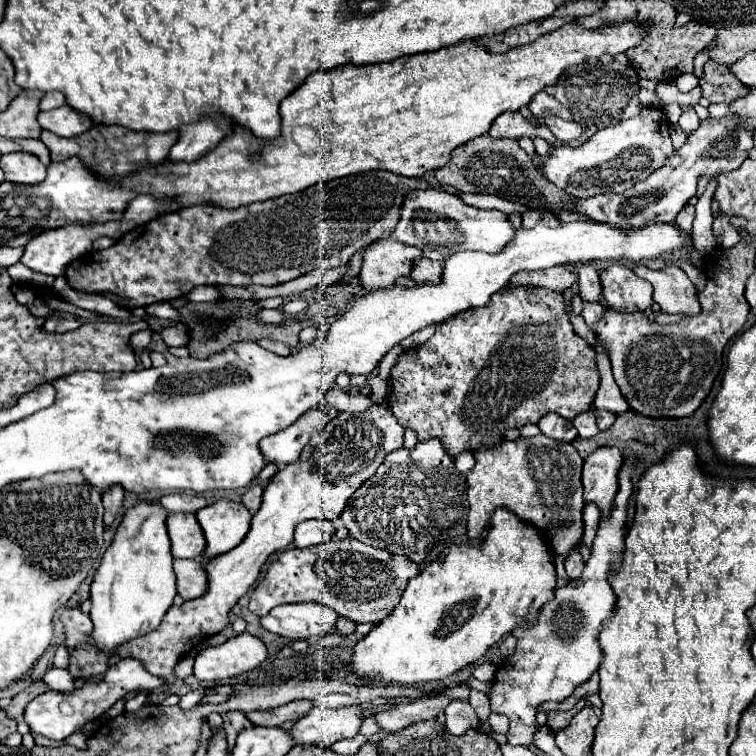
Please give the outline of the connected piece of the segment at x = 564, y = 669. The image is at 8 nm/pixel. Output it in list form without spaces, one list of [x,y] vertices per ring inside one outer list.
[[[623,461],[619,469],[619,493],[615,497],[615,511],[611,511],[611,519],[601,521],[583,575],[577,581],[573,579],[567,585],[555,589],[553,601],[541,607],[535,625],[513,627],[511,631],[511,635],[517,639],[515,653],[513,657],[509,657],[509,663],[503,663],[497,669],[493,687],[489,691],[491,711],[509,717],[507,741],[511,745],[531,745],[533,735],[539,729],[535,721],[537,707],[545,701],[567,699],[575,691],[575,687],[589,681],[589,677],[601,665],[601,621],[607,619],[615,609],[615,593],[607,583],[607,571],[609,563],[617,563],[621,559],[633,469],[633,463]]]

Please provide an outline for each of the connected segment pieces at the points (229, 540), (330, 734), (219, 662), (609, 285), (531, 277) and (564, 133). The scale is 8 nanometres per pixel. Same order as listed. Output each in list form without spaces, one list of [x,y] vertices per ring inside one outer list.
[[[219,499],[213,505],[199,509],[195,515],[207,539],[203,563],[209,557],[227,553],[237,547],[247,535],[253,517],[243,503],[231,503],[227,499]]]
[[[359,705],[339,709],[313,707],[303,719],[293,725],[291,737],[297,745],[331,747],[341,739],[355,737],[363,719],[363,709]]]
[[[241,633],[219,647],[205,647],[195,657],[193,675],[205,683],[221,683],[255,669],[267,657],[261,639]]]
[[[611,265],[601,273],[607,307],[617,311],[647,311],[653,303],[653,287],[637,277],[631,267]]]
[[[551,267],[543,271],[519,271],[511,277],[509,287],[519,287],[519,285],[533,285],[533,287],[547,287],[551,291],[565,291],[575,283],[573,271],[569,267]]]
[[[547,115],[543,117],[543,123],[551,129],[551,133],[561,141],[561,143],[569,143],[569,141],[575,141],[583,135],[583,127],[579,123],[573,123],[573,121],[563,121],[555,115]]]

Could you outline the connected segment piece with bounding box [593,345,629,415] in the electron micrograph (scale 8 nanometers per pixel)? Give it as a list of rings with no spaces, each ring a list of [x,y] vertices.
[[[593,347],[595,349],[595,361],[597,361],[597,369],[599,369],[599,375],[601,375],[601,387],[597,391],[597,397],[595,397],[595,407],[597,409],[605,409],[605,411],[611,411],[611,413],[623,413],[629,409],[627,401],[623,399],[615,379],[613,379],[613,373],[611,373],[611,365],[609,365],[609,355],[601,351],[601,347]]]

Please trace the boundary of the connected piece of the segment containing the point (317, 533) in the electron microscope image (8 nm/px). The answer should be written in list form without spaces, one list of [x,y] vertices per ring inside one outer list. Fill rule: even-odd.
[[[311,519],[301,521],[295,529],[295,547],[311,547],[323,541],[329,541],[335,535],[335,527],[327,519]]]

